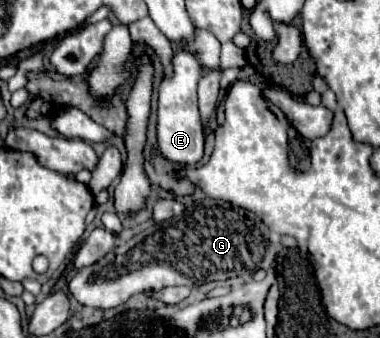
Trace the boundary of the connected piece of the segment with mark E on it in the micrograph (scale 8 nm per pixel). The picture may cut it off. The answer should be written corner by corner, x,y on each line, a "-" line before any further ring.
178,49
174,55
174,75
160,83
158,91
158,149
162,157
174,165
196,165
204,155
204,131
200,127
200,115
196,107
196,85
202,77
200,63
186,49

